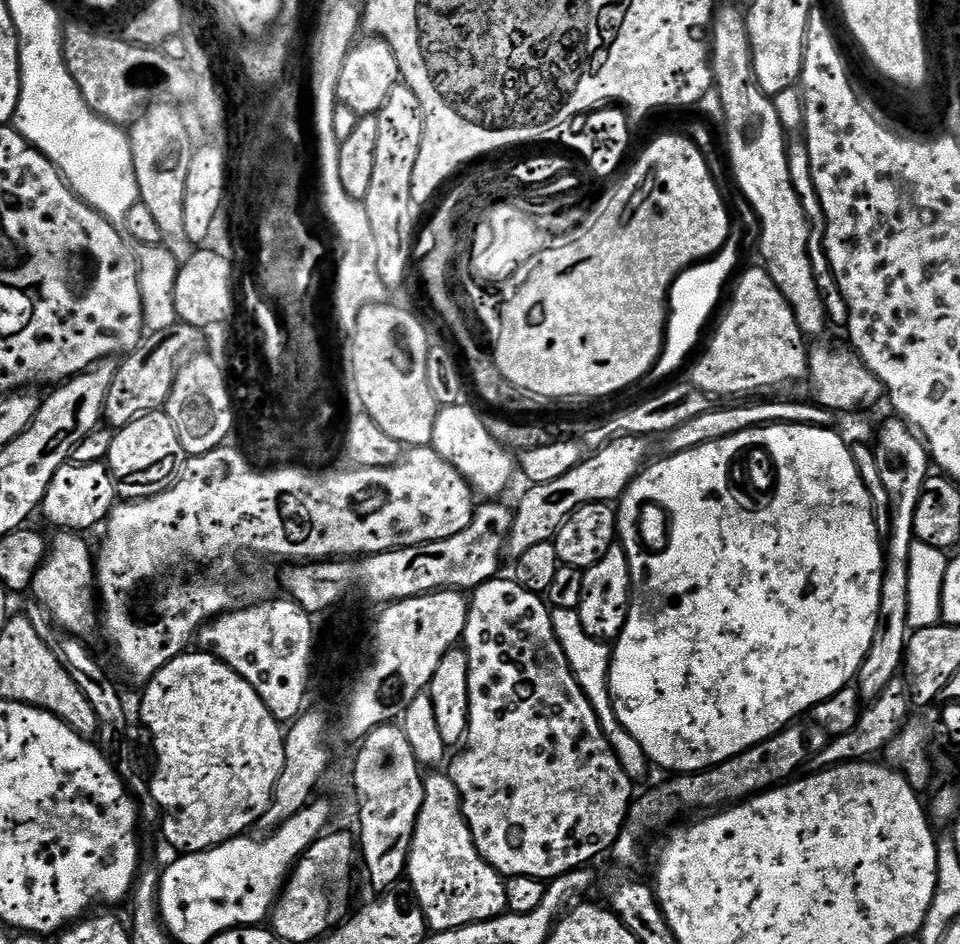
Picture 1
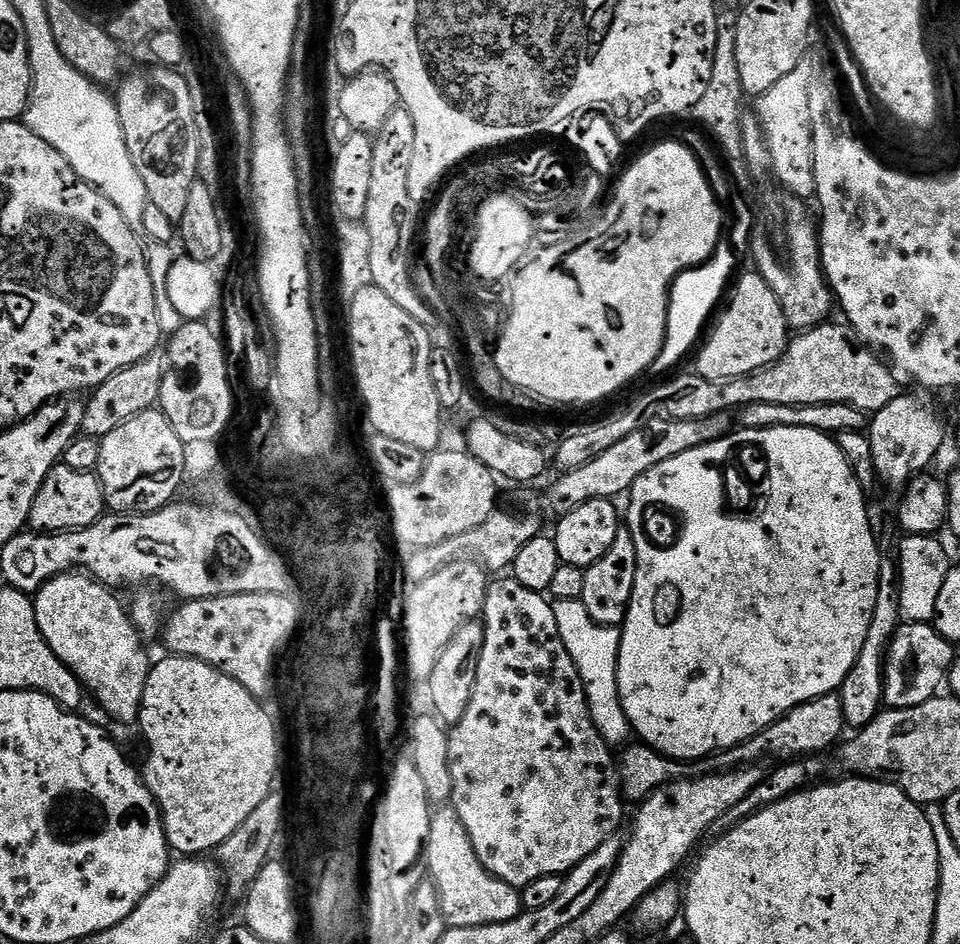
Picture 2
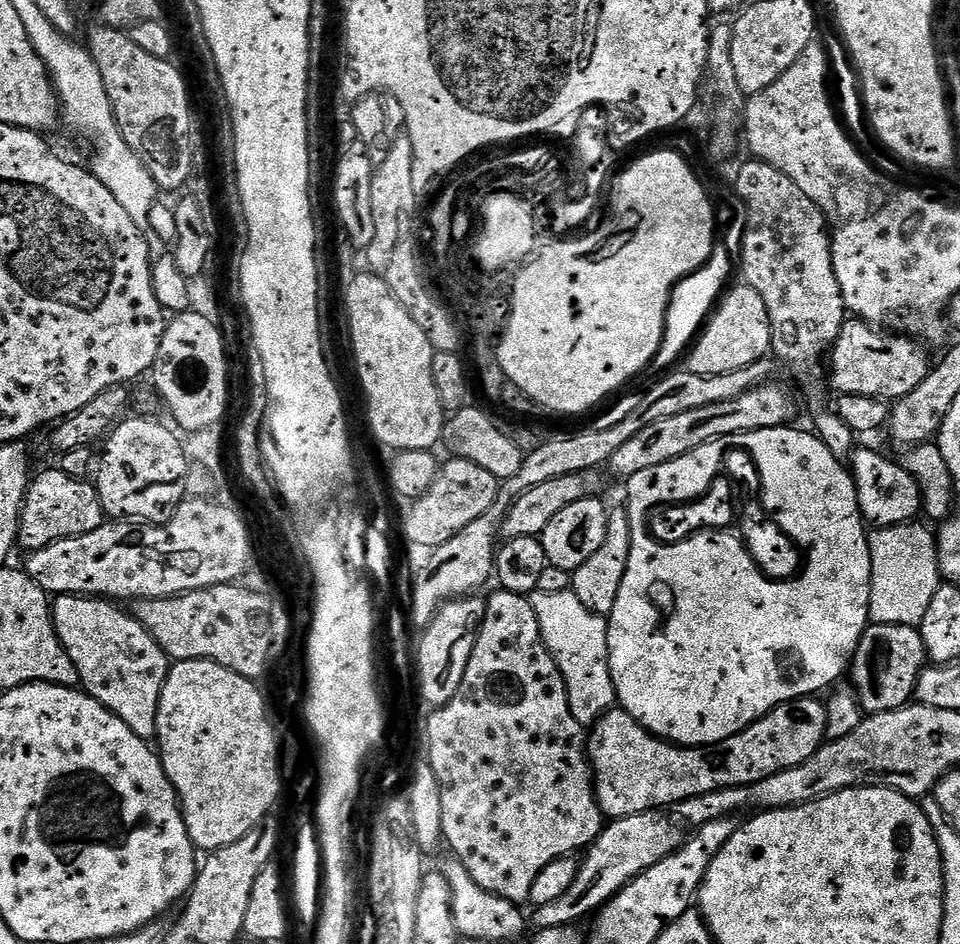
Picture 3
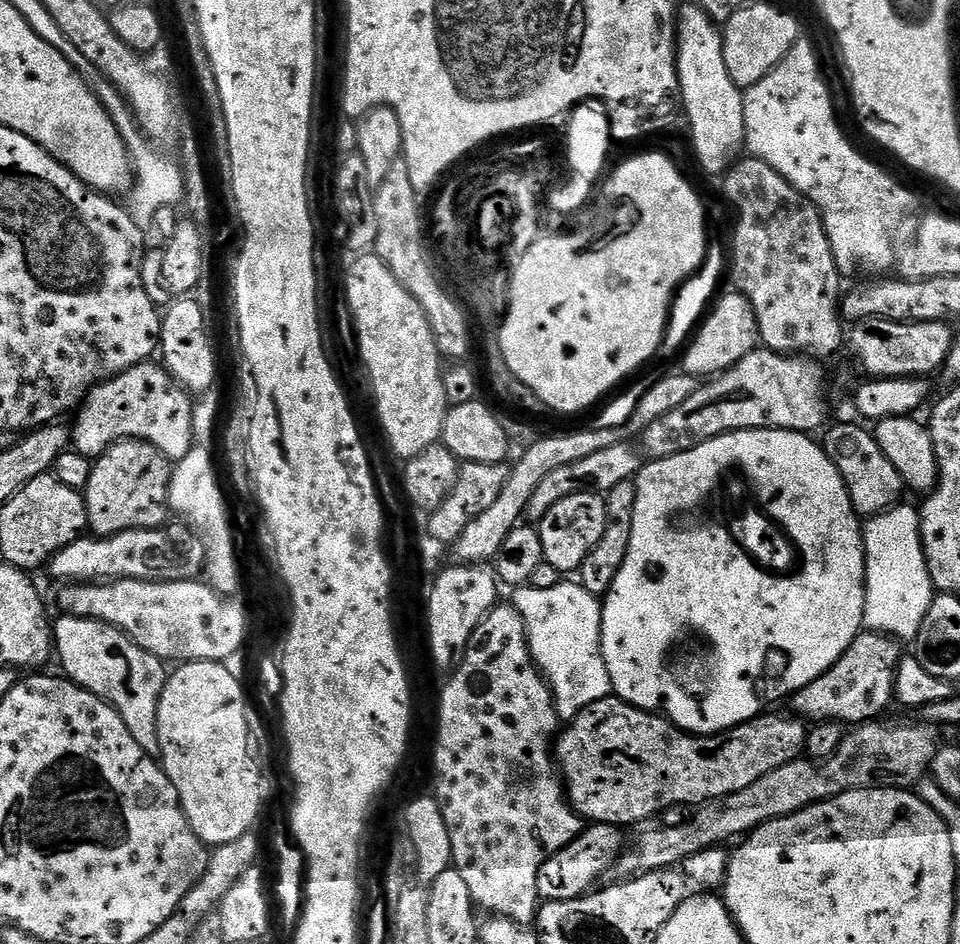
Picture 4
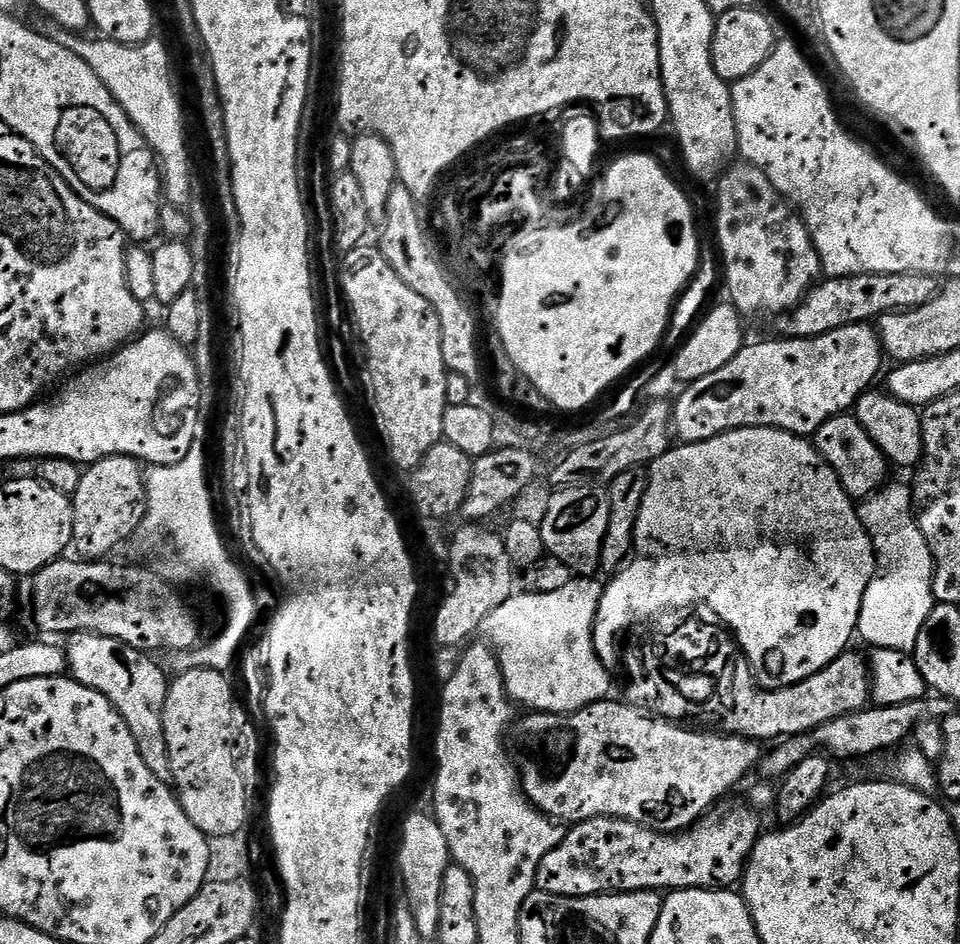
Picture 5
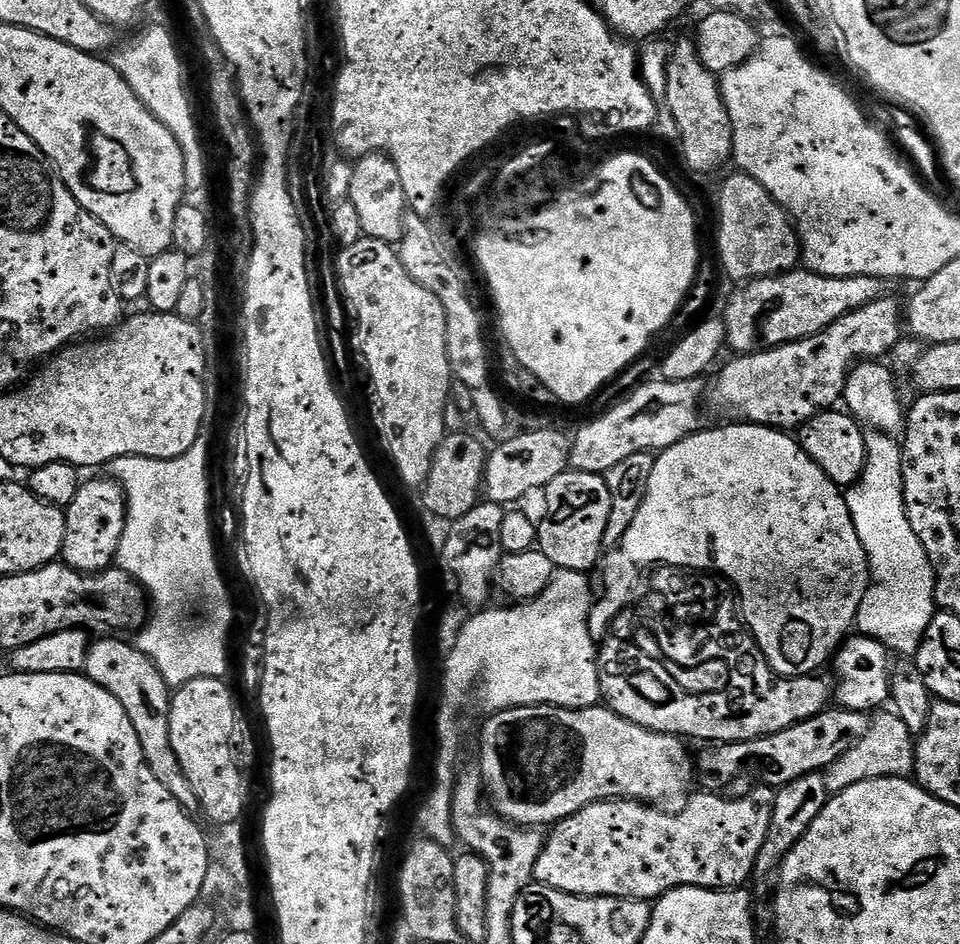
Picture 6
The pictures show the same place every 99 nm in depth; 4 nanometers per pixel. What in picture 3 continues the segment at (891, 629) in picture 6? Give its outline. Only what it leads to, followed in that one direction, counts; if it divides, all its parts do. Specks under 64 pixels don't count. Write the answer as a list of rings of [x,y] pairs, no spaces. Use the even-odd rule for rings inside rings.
[[[920,522],[877,528],[868,537],[872,563],[872,593],[870,594],[871,623],[910,624],[919,626],[930,598],[941,586],[940,563],[936,553],[936,537]]]

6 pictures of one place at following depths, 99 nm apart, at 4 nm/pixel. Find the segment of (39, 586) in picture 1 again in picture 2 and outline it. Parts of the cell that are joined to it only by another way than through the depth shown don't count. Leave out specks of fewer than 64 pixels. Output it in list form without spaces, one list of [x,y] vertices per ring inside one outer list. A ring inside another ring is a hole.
[[[83,571],[64,572],[34,593],[34,614],[50,650],[76,673],[85,689],[96,695],[97,702],[118,723],[135,725],[140,719],[150,659],[129,609],[120,605],[115,594],[111,587]]]

